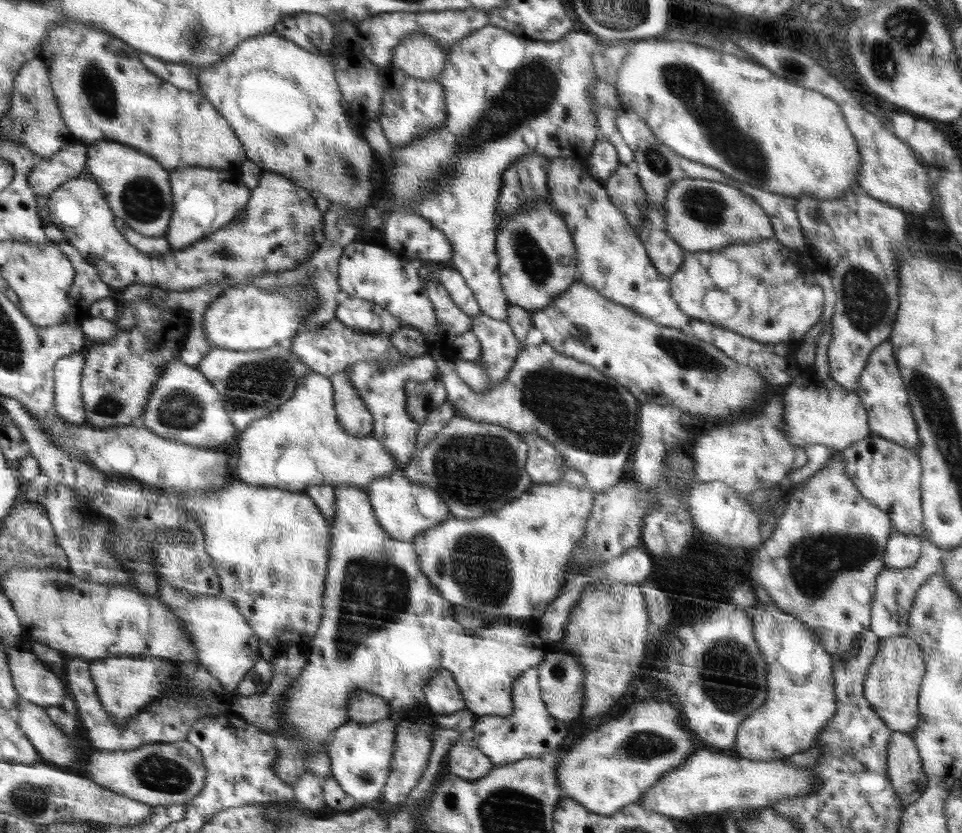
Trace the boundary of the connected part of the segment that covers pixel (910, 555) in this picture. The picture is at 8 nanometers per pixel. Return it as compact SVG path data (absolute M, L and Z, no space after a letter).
M892 534L884 550L885 568L907 570L913 567L921 555L923 545L925 541L918 535Z

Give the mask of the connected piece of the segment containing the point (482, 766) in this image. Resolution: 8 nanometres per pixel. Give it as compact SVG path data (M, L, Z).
M469 733L450 748L448 752L448 770L462 780L480 780L495 770L496 764L482 752Z

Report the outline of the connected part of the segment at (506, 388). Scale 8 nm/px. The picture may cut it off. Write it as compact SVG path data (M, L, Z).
M550 344L528 345L519 351L519 356L506 382L492 387L487 392L475 392L454 369L454 361L447 352L429 351L436 360L439 379L447 389L447 401L453 404L456 414L466 415L472 420L503 425L514 432L536 432L546 437L563 453L570 471L578 471L586 476L586 487L595 493L608 491L614 487L630 456L636 428L638 428L638 401L634 394L619 381L608 377L595 366L576 360L575 357L560 353Z

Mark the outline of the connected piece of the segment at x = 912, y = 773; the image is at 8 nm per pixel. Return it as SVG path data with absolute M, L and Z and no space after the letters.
M895 731L888 742L888 779L901 806L906 808L923 795L928 777L911 734Z

